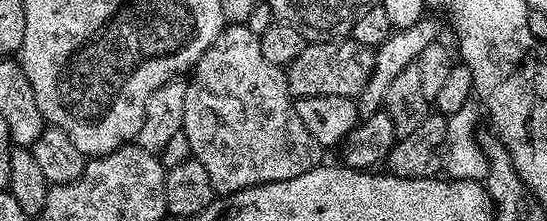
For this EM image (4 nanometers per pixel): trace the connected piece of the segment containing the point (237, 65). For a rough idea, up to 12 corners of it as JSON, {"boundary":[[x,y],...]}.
{"boundary":[[227,24],[182,132],[215,194],[323,160],[259,34]]}

